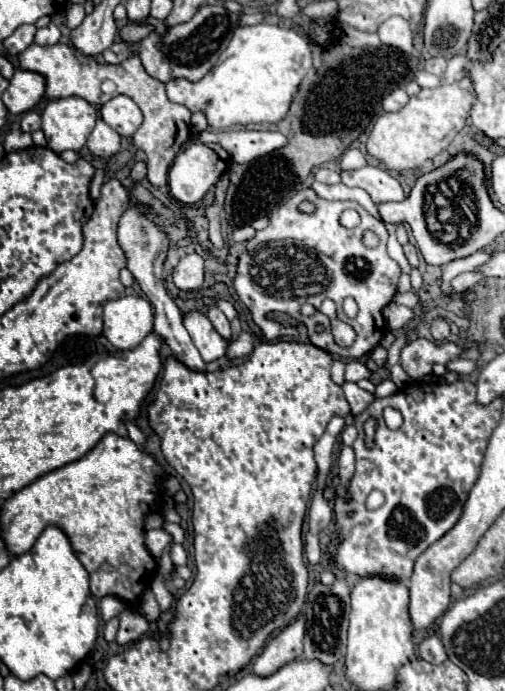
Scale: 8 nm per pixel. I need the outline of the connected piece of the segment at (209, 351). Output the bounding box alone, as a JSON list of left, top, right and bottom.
[185,312,227,362]

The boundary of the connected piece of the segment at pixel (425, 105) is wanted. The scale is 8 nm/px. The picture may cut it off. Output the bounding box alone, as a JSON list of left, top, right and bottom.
[367,78,475,170]

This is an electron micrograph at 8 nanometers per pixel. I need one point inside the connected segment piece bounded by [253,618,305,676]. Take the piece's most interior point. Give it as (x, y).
(287, 646)

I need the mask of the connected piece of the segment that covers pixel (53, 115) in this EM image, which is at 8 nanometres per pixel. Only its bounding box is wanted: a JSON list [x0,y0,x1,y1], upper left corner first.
[43,98,97,154]

